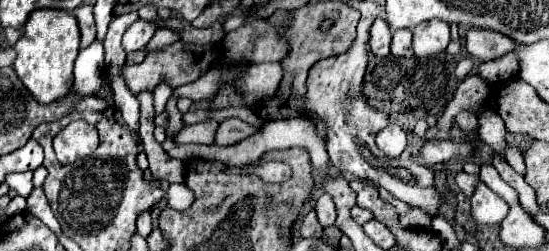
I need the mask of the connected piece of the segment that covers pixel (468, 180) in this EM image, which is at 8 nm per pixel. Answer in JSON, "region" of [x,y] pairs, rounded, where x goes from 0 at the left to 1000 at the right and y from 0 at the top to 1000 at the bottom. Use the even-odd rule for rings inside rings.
{"region":[[[843,681],[829,697],[829,721],[832,721],[836,753],[843,761],[843,777],[847,777],[851,793],[858,793],[858,777],[862,777],[865,753],[869,753],[869,737],[876,729],[872,697],[851,697],[851,689],[843,689]]]}

